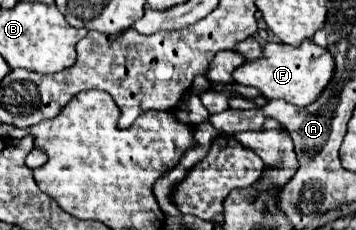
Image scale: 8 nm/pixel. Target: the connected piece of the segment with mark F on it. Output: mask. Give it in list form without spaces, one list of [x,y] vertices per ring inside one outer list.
[[[313,41],[301,43],[301,47],[291,47],[285,43],[267,43],[263,49],[263,57],[257,61],[243,63],[233,77],[237,83],[251,85],[261,89],[267,99],[285,99],[291,105],[307,107],[311,105],[329,85],[335,73],[335,59],[329,49],[313,45]]]

